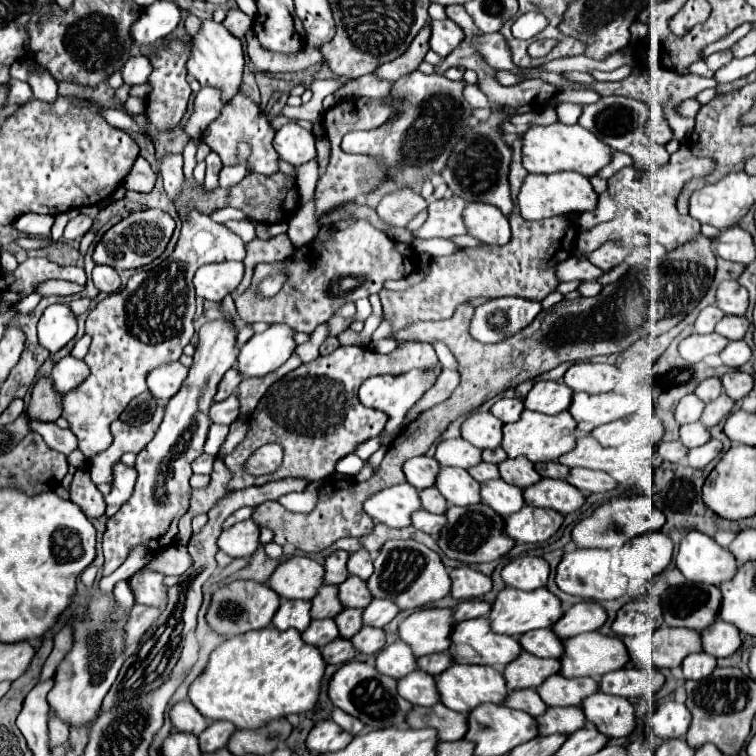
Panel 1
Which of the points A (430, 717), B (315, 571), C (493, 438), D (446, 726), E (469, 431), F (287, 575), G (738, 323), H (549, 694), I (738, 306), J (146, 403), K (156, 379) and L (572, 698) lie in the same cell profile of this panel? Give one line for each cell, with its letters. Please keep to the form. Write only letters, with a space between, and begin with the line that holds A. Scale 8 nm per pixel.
A D
B F
C E
G
H L
I
J
K

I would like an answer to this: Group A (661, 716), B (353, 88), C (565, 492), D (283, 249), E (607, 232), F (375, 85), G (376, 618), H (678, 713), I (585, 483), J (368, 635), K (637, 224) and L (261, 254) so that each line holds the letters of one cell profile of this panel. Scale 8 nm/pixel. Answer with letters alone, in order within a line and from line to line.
A H
B F
C
D L
E K
G
I
J

